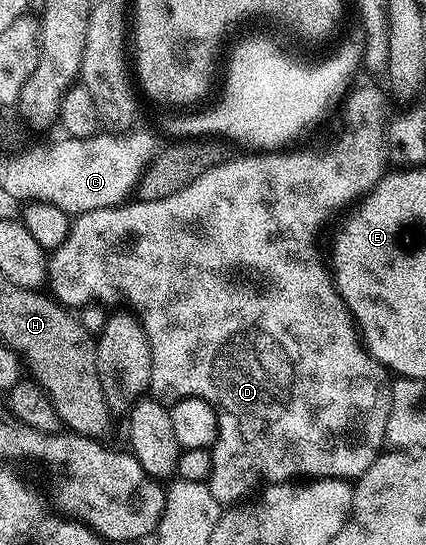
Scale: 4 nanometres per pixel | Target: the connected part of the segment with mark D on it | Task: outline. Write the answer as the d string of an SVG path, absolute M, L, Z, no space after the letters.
M358 85L346 95L340 107L341 111L342 132L335 137L334 144L326 152L283 149L269 153L244 153L240 159L229 158L217 167L209 167L200 177L170 197L132 201L121 207L105 207L77 216L71 222L67 239L48 255L48 291L63 307L81 309L87 303L95 301L111 305L110 303L122 303L125 299L132 306L138 307L136 315L146 330L148 345L152 349L149 394L153 398L173 405L177 399L196 397L212 405L218 418L218 440L210 451L212 469L208 486L219 505L237 505L249 500L255 492L271 483L298 481L303 477L307 480L357 481L372 465L372 461L376 461L376 457L384 451L386 426L390 416L392 379L386 368L380 366L363 347L354 318L350 316L349 309L334 287L331 268L323 252L322 255L318 252L318 234L337 211L345 212L353 208L362 196L368 194L382 180L382 176L387 174L386 99L380 88Z

